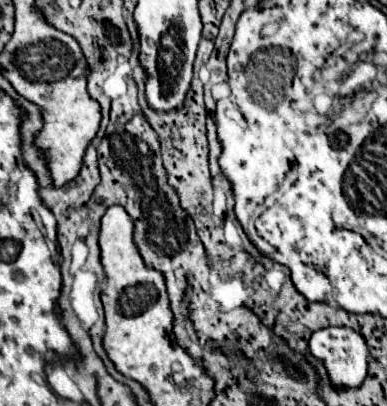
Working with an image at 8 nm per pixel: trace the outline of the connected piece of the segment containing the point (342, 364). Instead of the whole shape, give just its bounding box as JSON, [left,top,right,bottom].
[309,326,369,388]

